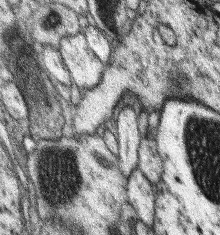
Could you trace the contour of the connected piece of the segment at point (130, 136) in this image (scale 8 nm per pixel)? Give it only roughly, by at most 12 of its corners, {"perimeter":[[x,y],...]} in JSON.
{"perimeter":[[120,110],[116,120],[119,170],[128,178],[138,169],[144,138],[139,114]]}

